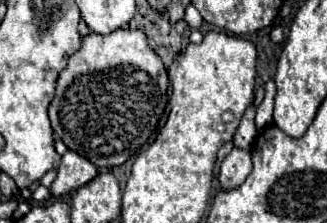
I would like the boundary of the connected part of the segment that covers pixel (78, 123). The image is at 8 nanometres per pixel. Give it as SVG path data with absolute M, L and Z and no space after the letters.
M119 28L107 36L91 32L59 74L57 94L49 106L53 132L99 170L119 166L157 132L167 106L167 88L167 70L141 30Z

